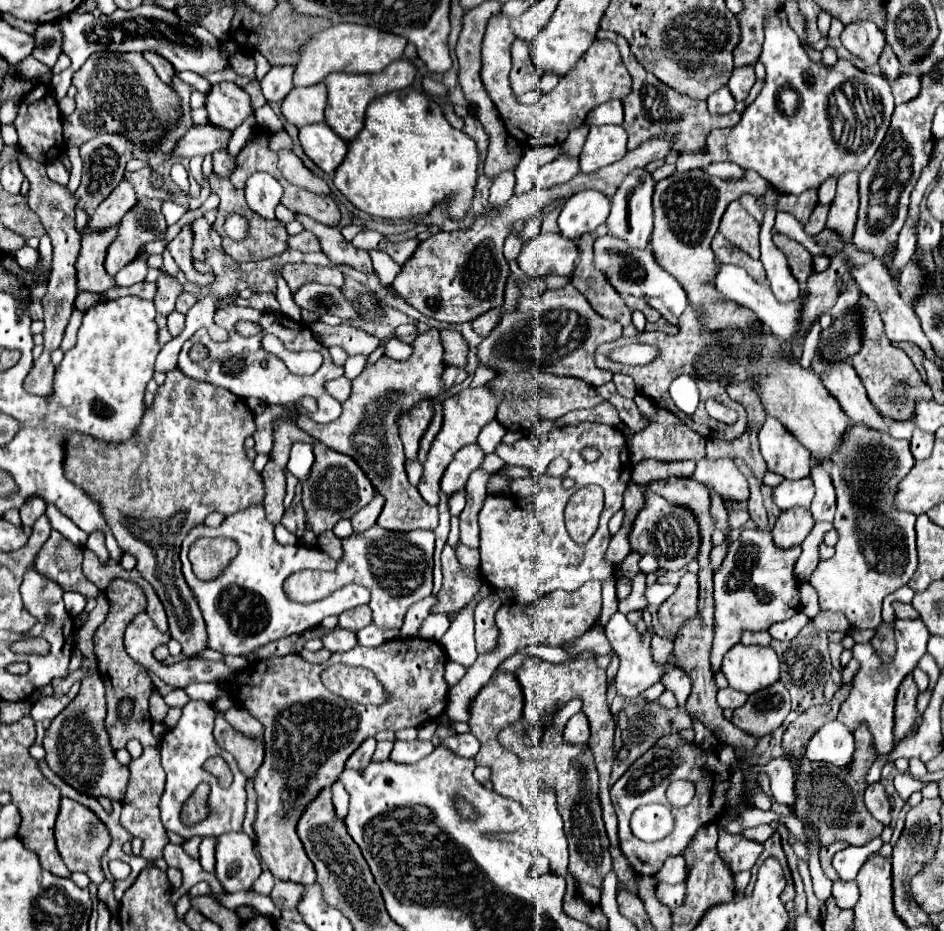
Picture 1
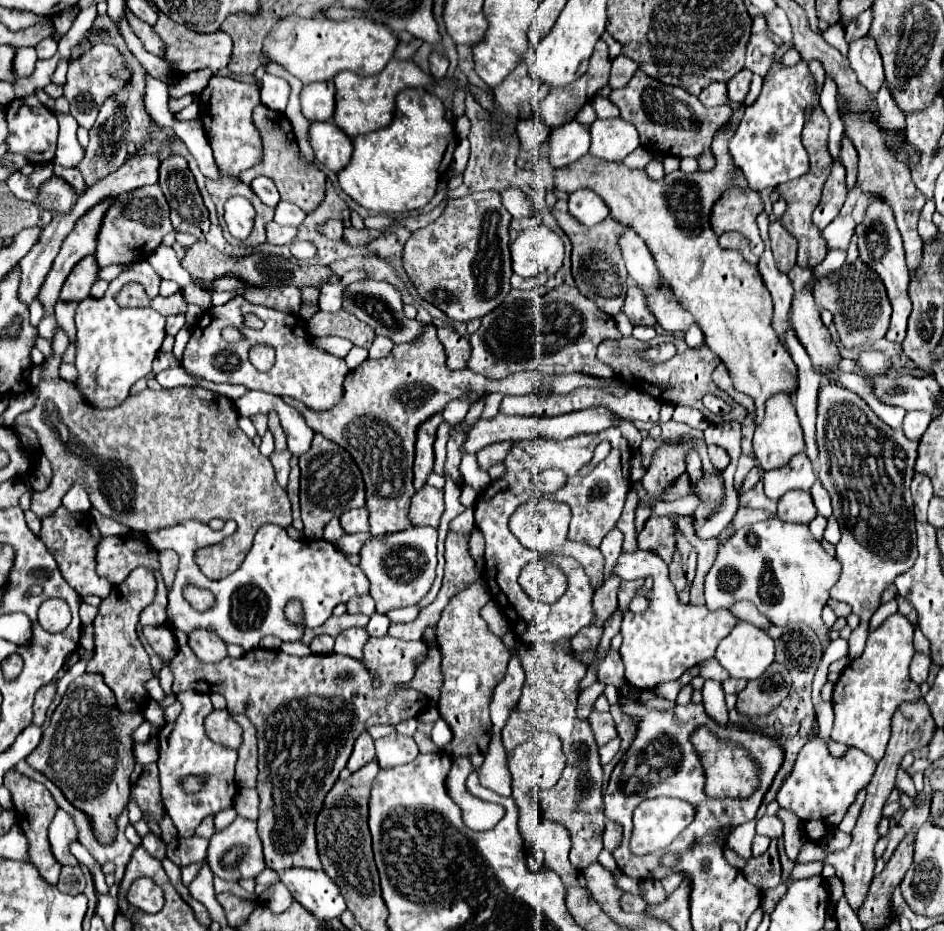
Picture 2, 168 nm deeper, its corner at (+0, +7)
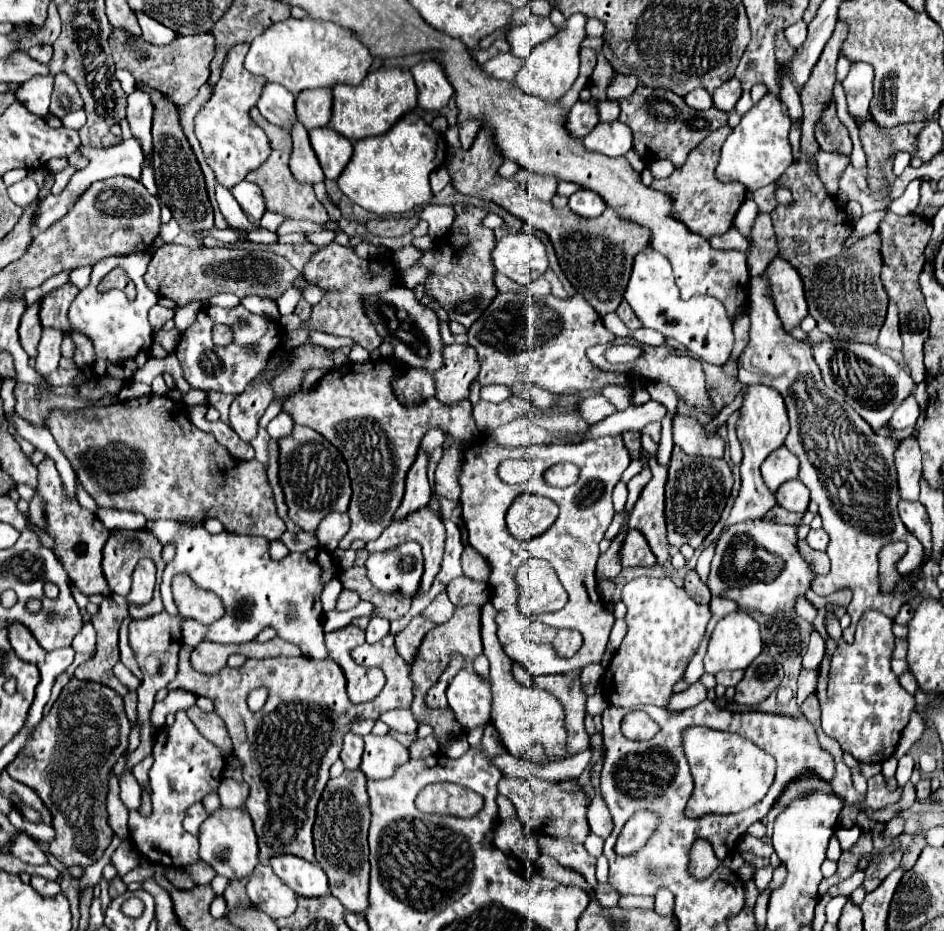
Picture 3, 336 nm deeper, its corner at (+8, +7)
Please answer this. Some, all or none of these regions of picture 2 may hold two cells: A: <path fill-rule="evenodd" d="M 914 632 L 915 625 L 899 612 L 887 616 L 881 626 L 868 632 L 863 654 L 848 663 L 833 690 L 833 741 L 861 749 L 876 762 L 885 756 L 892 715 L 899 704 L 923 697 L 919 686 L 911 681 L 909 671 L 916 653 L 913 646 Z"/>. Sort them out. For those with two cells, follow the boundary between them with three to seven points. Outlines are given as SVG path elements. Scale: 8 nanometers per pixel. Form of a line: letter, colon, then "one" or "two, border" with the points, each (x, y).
A: one

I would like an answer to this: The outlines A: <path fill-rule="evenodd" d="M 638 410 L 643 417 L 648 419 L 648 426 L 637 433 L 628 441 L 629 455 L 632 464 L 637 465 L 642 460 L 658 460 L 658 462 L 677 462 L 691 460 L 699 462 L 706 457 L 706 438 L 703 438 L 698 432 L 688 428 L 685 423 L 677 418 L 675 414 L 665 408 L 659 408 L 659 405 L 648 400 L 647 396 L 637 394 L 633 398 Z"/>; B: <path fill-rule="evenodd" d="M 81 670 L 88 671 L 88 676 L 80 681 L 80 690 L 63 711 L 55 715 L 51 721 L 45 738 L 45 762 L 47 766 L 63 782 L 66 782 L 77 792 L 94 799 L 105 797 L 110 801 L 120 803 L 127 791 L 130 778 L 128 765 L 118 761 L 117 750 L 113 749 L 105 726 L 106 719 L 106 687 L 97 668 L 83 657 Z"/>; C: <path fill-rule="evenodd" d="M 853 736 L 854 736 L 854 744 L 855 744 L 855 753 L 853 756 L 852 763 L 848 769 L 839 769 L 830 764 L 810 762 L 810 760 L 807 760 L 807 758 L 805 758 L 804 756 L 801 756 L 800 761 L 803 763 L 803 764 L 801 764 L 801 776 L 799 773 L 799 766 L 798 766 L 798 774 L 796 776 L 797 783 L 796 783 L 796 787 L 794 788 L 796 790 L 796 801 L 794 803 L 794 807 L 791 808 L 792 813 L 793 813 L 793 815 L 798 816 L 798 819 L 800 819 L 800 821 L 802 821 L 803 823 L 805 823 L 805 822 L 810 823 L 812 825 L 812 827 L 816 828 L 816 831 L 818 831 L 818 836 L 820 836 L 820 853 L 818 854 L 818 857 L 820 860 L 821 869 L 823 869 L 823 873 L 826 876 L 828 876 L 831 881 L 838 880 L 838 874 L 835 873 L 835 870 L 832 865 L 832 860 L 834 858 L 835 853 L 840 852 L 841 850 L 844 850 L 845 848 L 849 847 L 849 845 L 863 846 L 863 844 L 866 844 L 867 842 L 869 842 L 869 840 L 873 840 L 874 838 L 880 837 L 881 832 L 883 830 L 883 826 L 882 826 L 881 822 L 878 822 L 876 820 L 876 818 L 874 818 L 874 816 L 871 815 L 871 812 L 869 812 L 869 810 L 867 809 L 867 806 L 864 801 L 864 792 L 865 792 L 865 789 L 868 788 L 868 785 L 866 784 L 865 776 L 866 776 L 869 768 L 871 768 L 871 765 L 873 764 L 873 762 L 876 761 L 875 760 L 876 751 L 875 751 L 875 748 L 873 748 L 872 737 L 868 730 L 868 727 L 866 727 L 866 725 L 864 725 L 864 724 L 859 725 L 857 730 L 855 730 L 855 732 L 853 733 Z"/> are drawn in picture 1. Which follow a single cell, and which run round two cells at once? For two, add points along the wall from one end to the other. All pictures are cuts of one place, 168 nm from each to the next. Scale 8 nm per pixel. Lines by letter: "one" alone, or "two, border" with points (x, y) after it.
A: one
B: one
C: two, border (850, 844), (838, 841), (820, 847)

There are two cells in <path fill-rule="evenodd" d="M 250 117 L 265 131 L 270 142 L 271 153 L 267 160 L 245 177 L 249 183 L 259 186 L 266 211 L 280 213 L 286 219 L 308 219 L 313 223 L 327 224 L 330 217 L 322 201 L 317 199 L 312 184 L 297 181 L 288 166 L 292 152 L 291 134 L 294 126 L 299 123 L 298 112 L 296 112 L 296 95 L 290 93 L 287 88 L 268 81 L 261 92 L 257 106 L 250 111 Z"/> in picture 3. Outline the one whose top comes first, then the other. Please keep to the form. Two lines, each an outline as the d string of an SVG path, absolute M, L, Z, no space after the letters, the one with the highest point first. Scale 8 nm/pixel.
M272 81L265 85L256 107L269 123L284 130L288 135L292 134L294 126L299 123L296 95Z
M256 106L253 107L250 111L250 117L252 117L256 125L265 131L270 142L271 153L264 163L261 163L259 167L248 173L245 180L259 186L266 211L280 213L280 215L283 215L286 219L308 219L308 221L313 223L321 225L327 224L330 221L330 217L322 201L317 199L312 184L297 181L291 174L288 166L288 161L292 152L291 135L286 134L284 130L277 128L276 125L269 123L258 109L259 108Z

